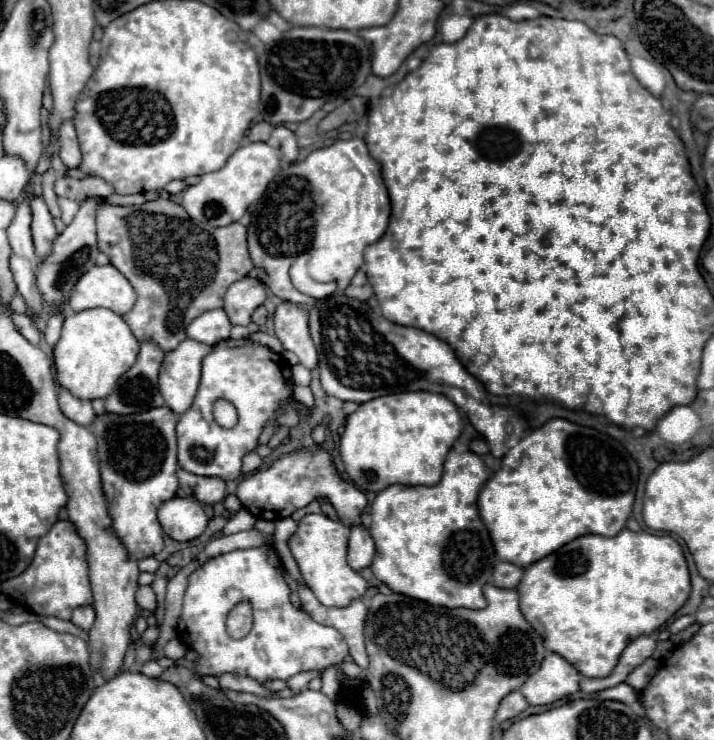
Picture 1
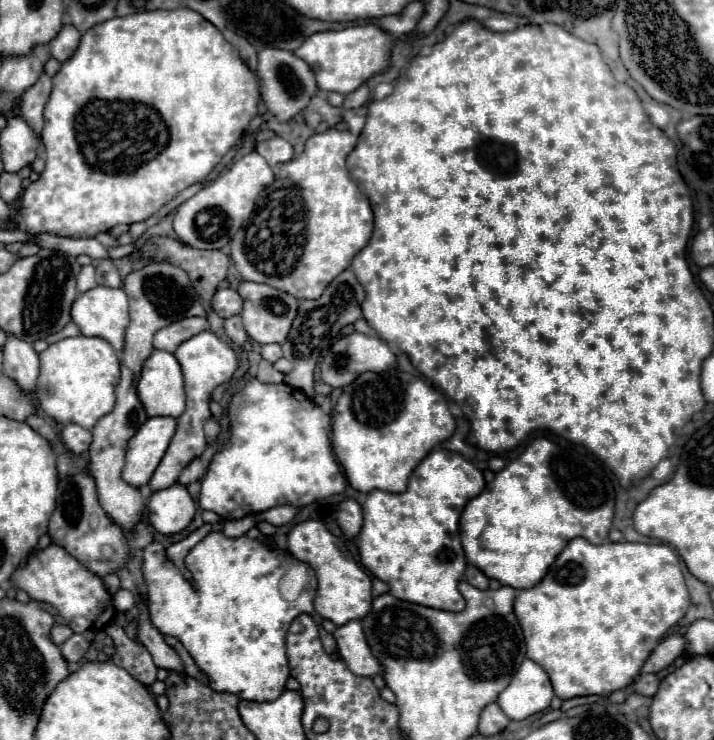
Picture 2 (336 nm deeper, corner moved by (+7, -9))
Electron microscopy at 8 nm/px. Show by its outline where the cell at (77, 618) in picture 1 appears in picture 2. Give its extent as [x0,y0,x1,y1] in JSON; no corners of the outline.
[50,624,72,646]

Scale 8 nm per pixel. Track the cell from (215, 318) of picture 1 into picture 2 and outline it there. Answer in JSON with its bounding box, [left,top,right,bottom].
[154,318,208,352]

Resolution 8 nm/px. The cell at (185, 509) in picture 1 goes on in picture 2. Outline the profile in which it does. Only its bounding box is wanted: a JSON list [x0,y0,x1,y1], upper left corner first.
[148,484,196,534]

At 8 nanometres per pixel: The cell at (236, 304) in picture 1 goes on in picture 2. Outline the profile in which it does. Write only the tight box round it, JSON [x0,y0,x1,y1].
[212,288,242,318]

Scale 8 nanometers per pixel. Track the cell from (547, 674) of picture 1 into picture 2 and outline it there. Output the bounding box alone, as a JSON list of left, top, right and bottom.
[496,658,554,720]

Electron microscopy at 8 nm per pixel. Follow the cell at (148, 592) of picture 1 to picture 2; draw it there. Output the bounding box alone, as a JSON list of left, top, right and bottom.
[112,588,136,612]

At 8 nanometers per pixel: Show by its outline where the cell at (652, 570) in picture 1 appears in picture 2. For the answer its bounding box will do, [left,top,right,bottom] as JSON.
[514,538,688,700]

